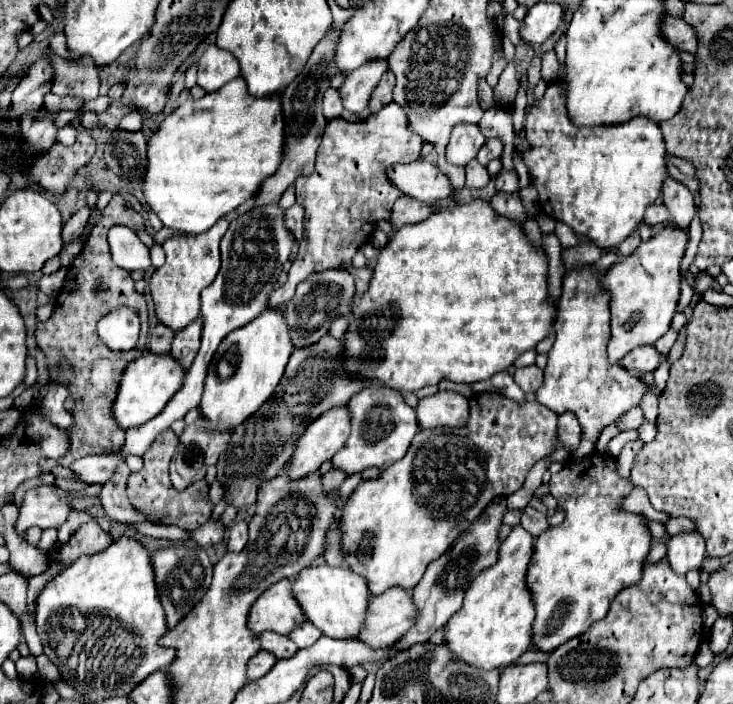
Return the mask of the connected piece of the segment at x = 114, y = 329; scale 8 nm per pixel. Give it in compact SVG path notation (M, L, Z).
M118 307L98 321L98 335L112 351L134 349L140 333L138 313L130 307Z

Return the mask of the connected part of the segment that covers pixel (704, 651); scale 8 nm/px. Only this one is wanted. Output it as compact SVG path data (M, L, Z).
M702 642L701 647L698 648L694 663L700 668L703 668L713 662L715 656L711 652L708 643Z

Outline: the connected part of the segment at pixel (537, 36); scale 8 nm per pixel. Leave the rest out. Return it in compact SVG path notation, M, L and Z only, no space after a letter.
M540 1L530 7L520 25L520 35L530 45L544 43L562 23L564 9L558 3Z

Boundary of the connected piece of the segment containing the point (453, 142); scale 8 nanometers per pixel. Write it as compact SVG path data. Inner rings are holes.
M456 125L452 131L450 143L446 147L446 161L452 165L466 167L478 153L478 149L486 143L478 125Z

